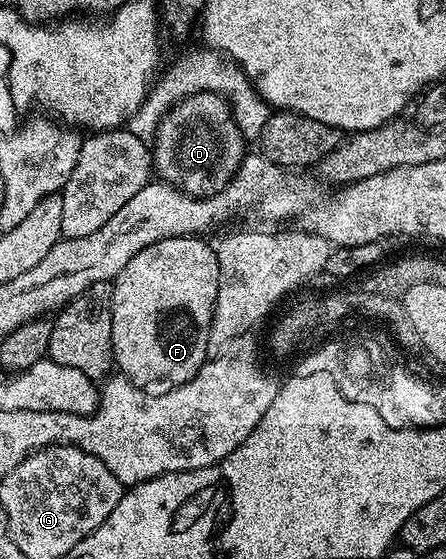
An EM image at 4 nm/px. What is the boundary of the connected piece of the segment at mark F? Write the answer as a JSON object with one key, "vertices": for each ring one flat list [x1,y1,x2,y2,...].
{"vertices":[[178,236,153,242,141,254,133,254,111,284,113,364,138,388,189,382,209,359,219,263,214,247,203,240]]}

